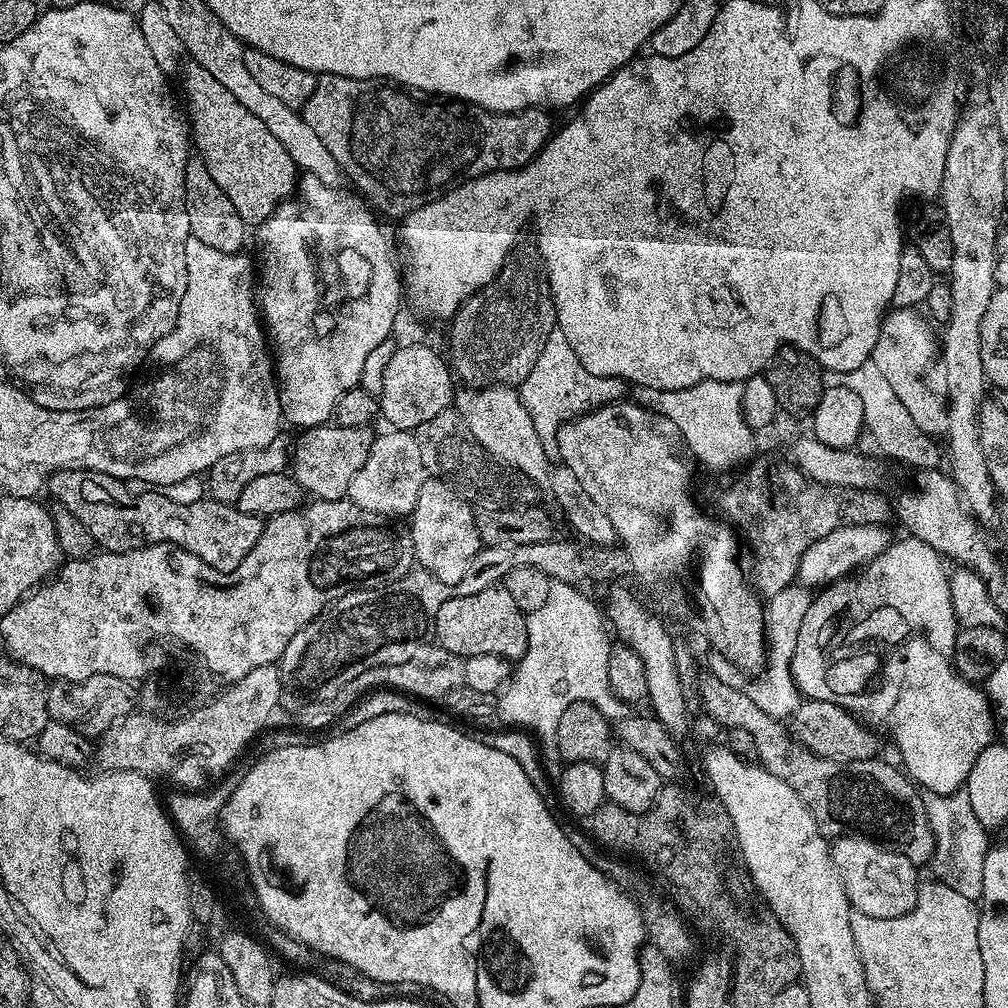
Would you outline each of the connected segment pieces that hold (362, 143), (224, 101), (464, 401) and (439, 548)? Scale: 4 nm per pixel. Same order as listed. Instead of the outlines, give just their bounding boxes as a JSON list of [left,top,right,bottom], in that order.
[[304,74,554,218],[182,62,298,226],[458,383,550,482],[410,478,482,586]]

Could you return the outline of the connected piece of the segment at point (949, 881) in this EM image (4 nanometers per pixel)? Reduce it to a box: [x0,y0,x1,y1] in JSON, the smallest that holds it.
[924,793,990,902]

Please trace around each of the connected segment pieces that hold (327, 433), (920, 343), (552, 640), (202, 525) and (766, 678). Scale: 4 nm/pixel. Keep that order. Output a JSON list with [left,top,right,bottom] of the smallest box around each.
[[290,424,375,500],[871,308,948,438],[496,583,626,746],[46,470,264,572],[747,584,813,720]]

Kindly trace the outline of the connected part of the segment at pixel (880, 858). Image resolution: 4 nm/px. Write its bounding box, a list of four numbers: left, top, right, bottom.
[831,834,921,918]

